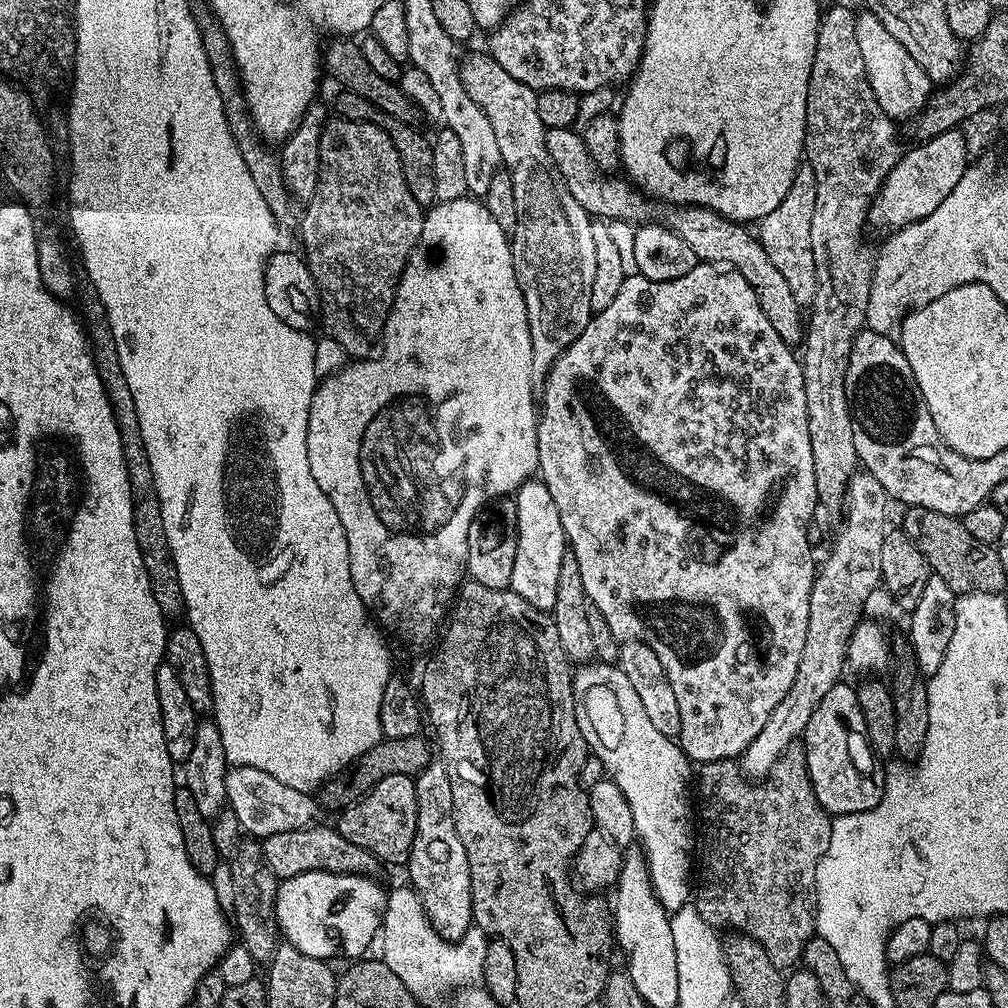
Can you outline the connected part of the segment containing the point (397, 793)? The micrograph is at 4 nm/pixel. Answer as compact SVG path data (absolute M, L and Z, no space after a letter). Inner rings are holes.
M390 774L390 778L382 778L382 782L378 782L374 790L365 794L363 800L349 804L339 816L338 830L344 838L350 838L350 842L354 842L356 846L362 846L367 852L374 853L385 865L407 865L418 826L415 779L406 774Z

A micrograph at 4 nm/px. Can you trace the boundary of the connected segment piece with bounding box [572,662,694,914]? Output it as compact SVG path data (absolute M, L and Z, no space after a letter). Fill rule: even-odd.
M581 663L572 678L572 693L576 695L578 730L582 730L582 738L586 738L591 755L604 763L608 771L605 773L618 786L618 790L622 790L630 806L635 835L640 835L638 844L648 864L652 889L660 899L660 905L669 914L674 913L689 903L688 879L692 880L694 876L694 824L688 821L688 779L691 776L693 779L693 765L679 743L673 737L662 734L662 730L650 722L646 710L642 710L642 701L634 686L630 686L630 678L626 678L616 664Z

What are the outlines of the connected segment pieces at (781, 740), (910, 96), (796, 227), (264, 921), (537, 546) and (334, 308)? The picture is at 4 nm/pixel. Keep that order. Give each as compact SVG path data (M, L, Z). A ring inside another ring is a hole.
M860 470L848 483L848 489L844 495L844 525L836 532L836 541L832 544L832 553L828 556L825 564L819 565L816 573L816 581L812 583L812 593L810 594L810 626L806 626L806 647L802 650L802 659L798 662L798 674L794 676L794 686L786 692L786 698L774 706L774 714L762 726L758 738L750 742L750 746L742 757L742 772L749 781L759 782L765 776L769 776L772 767L779 762L780 757L793 747L792 744L801 739L810 722L810 714L814 714L814 709L818 707L818 702L831 690L835 684L841 683L843 672L846 672L846 661L848 658L848 639L852 637L852 632L857 624L861 623L864 612L864 603L872 596L875 588L879 589L882 584L882 538L886 531L884 525L884 515L888 512L890 497L888 492L874 478L874 474Z
M861 11L856 17L856 29L862 62L866 62L870 90L874 90L874 98L878 98L878 106L882 106L885 114L896 122L915 117L934 91L932 79L928 77L926 70L922 70L922 66L918 66L914 58L910 58L910 50L906 50L906 46L902 46L902 42L898 42L898 38L894 38L894 34L886 30L886 26L882 26L875 12Z
M801 163L794 174L794 182L786 192L786 198L778 202L778 210L770 210L758 221L758 239L766 250L770 262L786 278L794 298L802 306L811 305L816 297L816 271L814 270L814 250L810 250L810 222L814 219L814 198L817 197L818 182L814 182L814 170L811 163Z
M256 838L241 839L236 857L230 861L232 868L232 912L239 939L254 954L257 965L264 966L272 959L278 943L276 927L276 895L280 880L266 867L264 849ZM236 915L236 920L235 916Z
M527 480L514 493L516 502L516 553L511 591L518 593L530 606L548 614L556 607L558 598L558 574L562 574L562 558L566 541L562 530L562 518L558 518L558 506L550 498L543 480Z
M343 118L329 119L323 127L322 146L320 147L320 181L318 190L314 198L307 201L304 212L304 221L300 224L300 232L304 235L304 248L302 255L308 261L308 269L316 283L316 290L320 294L318 305L319 319L324 319L324 328L328 331L328 336L336 344L341 344L352 358L368 358L373 355L372 347L381 343L384 335L384 323L388 320L388 315L392 312L392 303L396 297L396 287L400 281L400 276L404 272L406 262L410 254L420 243L420 235L424 229L425 209L421 208L418 202L414 202L414 194L410 194L410 186L406 186L406 178L402 170L402 162L394 142L389 138L377 124L369 124L366 120L345 120Z

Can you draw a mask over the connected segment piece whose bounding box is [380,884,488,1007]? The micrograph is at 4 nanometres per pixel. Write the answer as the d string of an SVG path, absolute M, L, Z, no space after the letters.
M405 884L387 893L384 923L380 931L381 942L380 956L384 964L401 978L423 1007L436 1006L450 990L479 983L483 977L487 935L473 926L461 940L448 941L442 938L434 930L420 896L411 885Z

